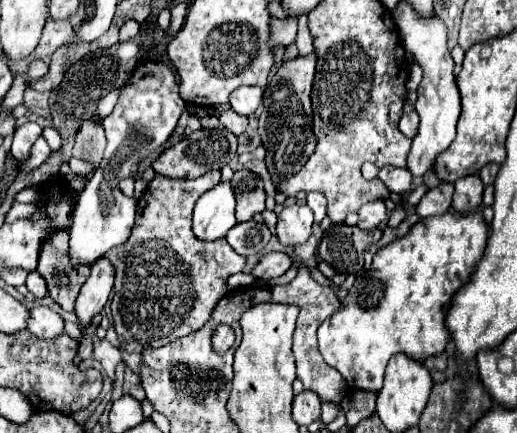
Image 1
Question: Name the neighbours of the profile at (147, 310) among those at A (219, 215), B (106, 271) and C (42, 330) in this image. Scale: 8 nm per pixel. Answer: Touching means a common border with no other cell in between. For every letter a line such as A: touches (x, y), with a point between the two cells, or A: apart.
A: touches (192, 219)
B: touches (112, 269)
C: apart

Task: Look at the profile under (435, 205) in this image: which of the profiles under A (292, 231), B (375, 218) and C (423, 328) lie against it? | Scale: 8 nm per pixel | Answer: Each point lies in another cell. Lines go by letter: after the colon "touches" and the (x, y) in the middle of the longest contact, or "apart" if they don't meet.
A: apart
B: apart
C: touches (435, 215)

